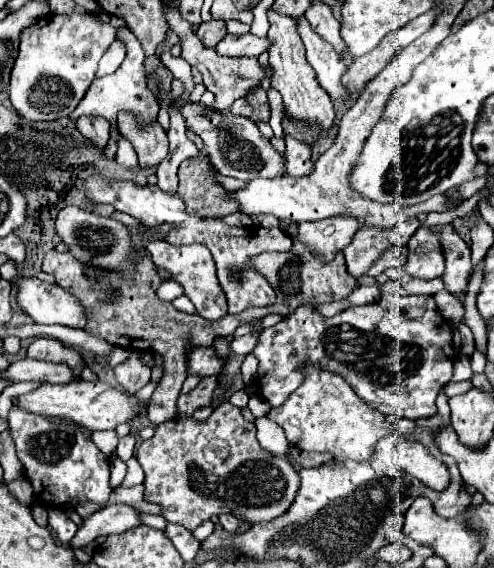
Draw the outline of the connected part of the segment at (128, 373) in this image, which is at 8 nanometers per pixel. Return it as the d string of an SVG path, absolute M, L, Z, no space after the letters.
M131 350L131 356L125 362L117 364L113 370L115 370L117 382L127 392L137 392L151 380L151 370L139 360L139 354L135 350Z

